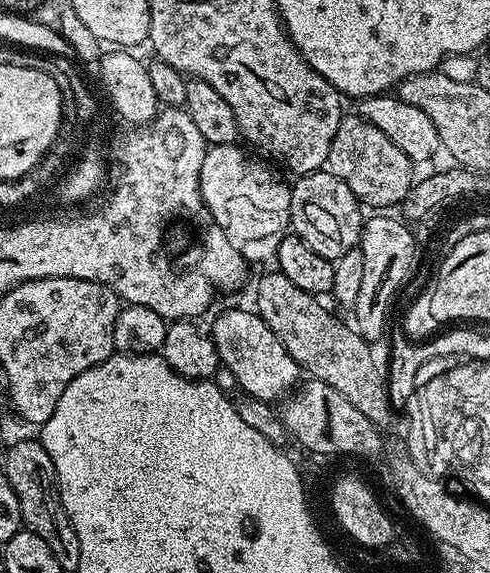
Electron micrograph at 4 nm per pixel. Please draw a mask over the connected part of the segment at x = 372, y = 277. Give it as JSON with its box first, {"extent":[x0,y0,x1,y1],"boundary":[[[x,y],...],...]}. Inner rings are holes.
{"extent":[354,213,418,341],"boundary":[[[376,213],[373,219],[365,218],[362,223],[360,232],[360,242],[358,250],[362,256],[360,261],[360,288],[358,289],[358,301],[354,308],[356,321],[354,327],[359,331],[362,338],[367,341],[385,338],[388,323],[388,302],[396,295],[396,290],[403,288],[408,283],[410,276],[413,274],[412,262],[416,259],[416,250],[418,244],[413,235],[413,228],[409,226],[403,218],[397,217],[392,213]]]}

